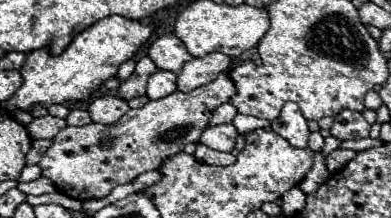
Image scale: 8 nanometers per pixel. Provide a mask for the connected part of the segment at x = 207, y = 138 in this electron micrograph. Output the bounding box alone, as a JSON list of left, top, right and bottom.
[200,125,238,151]

